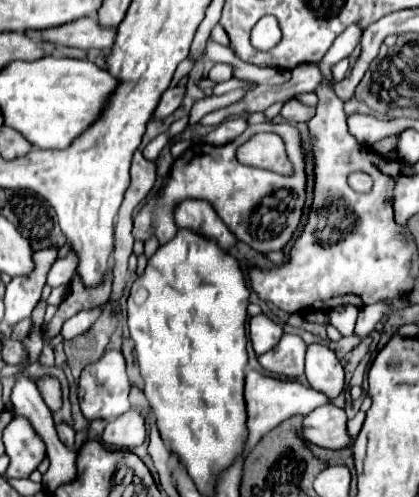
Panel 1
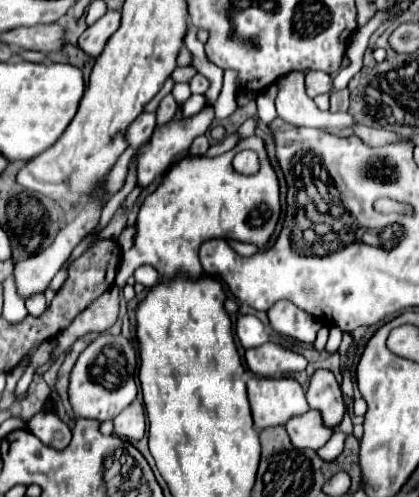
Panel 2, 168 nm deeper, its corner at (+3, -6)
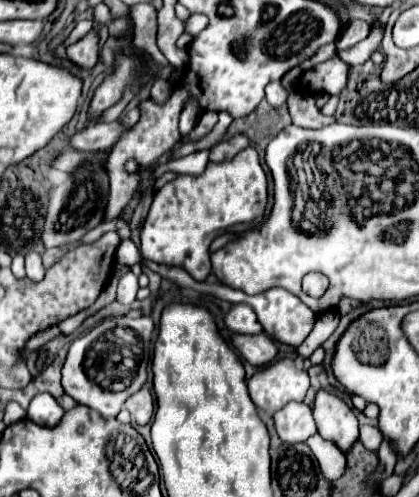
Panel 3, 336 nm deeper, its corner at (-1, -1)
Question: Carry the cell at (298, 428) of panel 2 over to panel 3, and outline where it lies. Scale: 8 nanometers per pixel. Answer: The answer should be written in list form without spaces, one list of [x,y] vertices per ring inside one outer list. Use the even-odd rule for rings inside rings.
[[[288,402],[274,414],[274,426],[282,442],[306,442],[316,432],[312,408],[304,402]]]

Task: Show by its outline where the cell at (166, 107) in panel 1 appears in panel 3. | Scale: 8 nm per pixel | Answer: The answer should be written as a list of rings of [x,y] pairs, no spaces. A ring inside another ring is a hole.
[[[110,122],[110,124],[90,124],[84,130],[78,130],[70,138],[70,148],[80,150],[80,152],[98,152],[106,150],[108,146],[114,146],[120,136],[122,136],[122,126],[120,122]]]

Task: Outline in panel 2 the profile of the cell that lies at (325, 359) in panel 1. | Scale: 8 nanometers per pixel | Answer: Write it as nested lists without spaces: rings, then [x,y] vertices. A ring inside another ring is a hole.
[[[328,369],[314,371],[314,375],[310,377],[310,387],[306,397],[308,397],[310,409],[322,411],[324,423],[336,429],[344,415],[344,395],[332,371]]]

